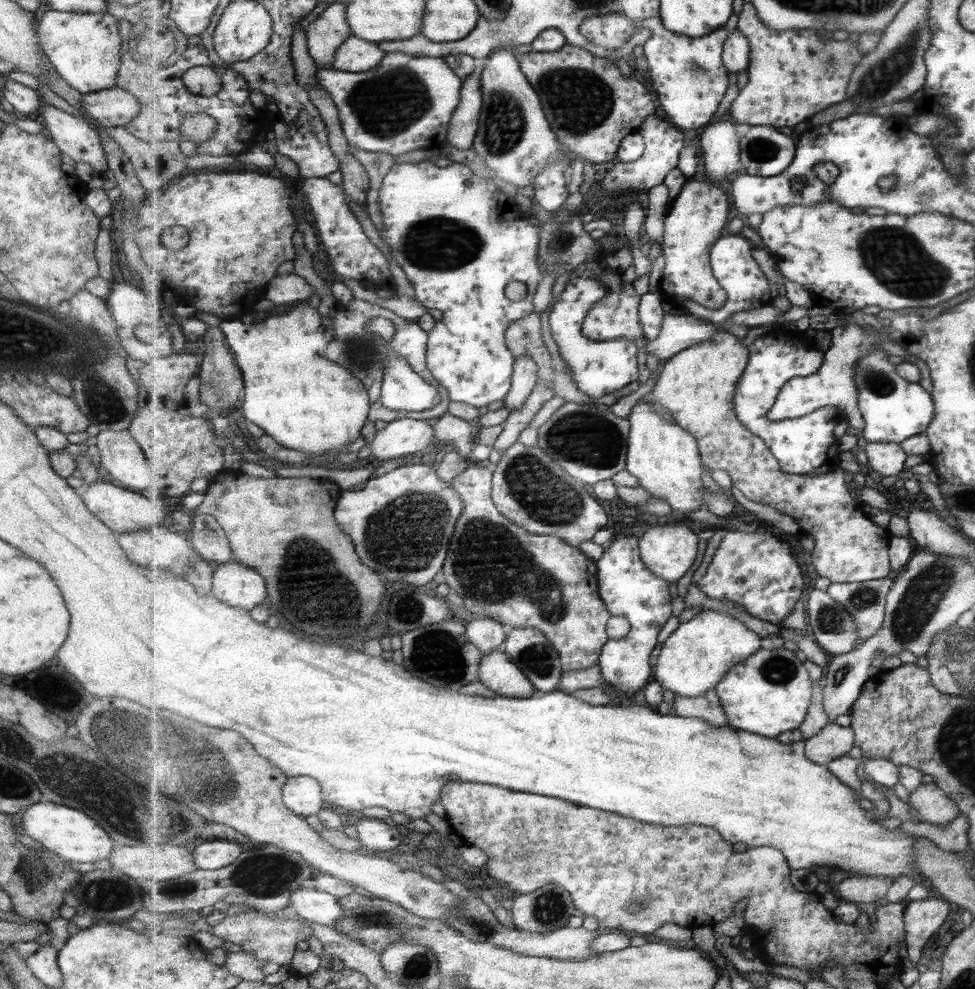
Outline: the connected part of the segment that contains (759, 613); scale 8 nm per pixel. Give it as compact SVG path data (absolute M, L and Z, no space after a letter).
M725 531L712 563L706 574L697 582L697 587L710 598L737 603L751 616L779 626L778 624L793 614L801 594L805 592L805 578L803 578L803 570L799 568L797 558L793 556L791 546L775 538L773 533L769 531L755 531L755 533Z

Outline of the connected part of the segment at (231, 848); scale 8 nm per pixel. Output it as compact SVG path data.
M205 842L198 846L195 852L196 865L199 869L217 870L229 866L247 849L247 846L235 842Z

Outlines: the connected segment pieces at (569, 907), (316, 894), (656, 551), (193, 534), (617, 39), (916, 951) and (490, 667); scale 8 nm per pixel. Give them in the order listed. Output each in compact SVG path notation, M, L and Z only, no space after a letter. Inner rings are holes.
M549 884L517 898L510 919L521 931L546 933L567 927L577 914L571 894L557 884Z
M301 887L293 891L290 899L299 916L323 926L334 928L343 916L339 898L316 888Z
M685 525L659 526L659 528L647 528L640 538L640 551L644 564L651 572L669 582L681 580L691 566L697 560L699 552L699 534L695 534L691 528Z
M194 513L193 526L188 534L202 560L213 560L217 564L234 560L227 534L213 515Z
M621 13L592 16L581 23L580 33L597 46L619 49L628 43L630 37L629 18Z
M926 898L913 900L906 906L906 946L908 958L914 965L920 963L928 942L953 915L947 900Z
M503 649L485 654L480 666L480 681L507 698L531 698L535 685L522 668Z

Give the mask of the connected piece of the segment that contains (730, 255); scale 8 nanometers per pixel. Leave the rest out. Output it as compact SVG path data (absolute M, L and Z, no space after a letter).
M727 234L722 236L711 251L711 260L714 275L720 281L723 289L728 293L726 306L720 310L710 310L693 301L685 303L685 309L699 319L707 319L711 323L721 324L727 322L735 313L761 308L761 302L768 300L771 294L771 283L763 274L755 258L751 256L754 248L752 243L741 234Z

